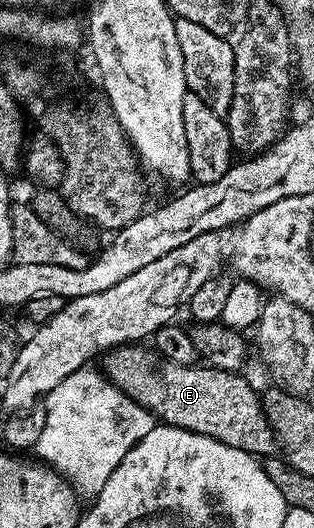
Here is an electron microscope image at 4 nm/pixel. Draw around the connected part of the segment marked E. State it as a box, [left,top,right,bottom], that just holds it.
[103,344,278,456]

